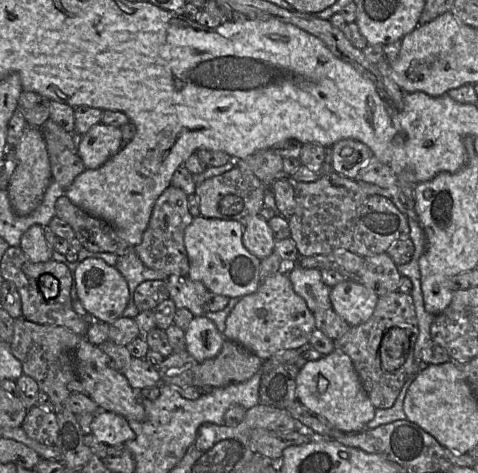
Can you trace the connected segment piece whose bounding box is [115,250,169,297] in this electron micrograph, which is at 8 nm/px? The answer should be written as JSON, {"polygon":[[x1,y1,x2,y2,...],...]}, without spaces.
{"polygon":[[134,250,123,256,118,256,115,268,126,279,129,296,131,297,134,296,137,286,142,282,147,280,166,280,169,276,162,271,146,267]]}

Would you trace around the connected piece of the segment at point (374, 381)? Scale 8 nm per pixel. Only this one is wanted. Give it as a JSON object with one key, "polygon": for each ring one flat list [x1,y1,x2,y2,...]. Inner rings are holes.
{"polygon":[[399,290,379,297,372,316,364,323,351,326,341,338,334,340,335,350,348,355,360,377,362,385,376,409,391,408,403,385,417,371,414,349,419,335,418,319,411,294],[393,327,402,328,410,339,410,348,404,364,394,372,383,370,380,358,380,345,385,332]]}

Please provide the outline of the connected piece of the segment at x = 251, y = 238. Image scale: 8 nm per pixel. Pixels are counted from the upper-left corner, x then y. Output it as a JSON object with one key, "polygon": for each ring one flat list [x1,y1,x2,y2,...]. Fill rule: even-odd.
{"polygon":[[260,214,253,216,243,229,243,245,260,260,274,252,275,241,272,229]]}

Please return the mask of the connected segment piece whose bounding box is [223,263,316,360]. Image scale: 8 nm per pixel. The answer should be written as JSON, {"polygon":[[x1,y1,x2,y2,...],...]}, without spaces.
{"polygon":[[285,263,283,271,270,275,261,282,256,292,239,299,227,316,223,332,225,339,241,345,262,360,267,360,280,351,309,344,316,329,315,318,305,300,294,291,287,275,294,265,296,263]]}

